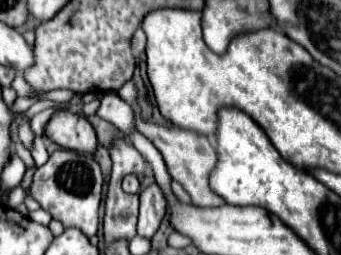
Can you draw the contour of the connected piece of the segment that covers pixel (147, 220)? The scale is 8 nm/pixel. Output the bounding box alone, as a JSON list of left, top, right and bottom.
[138,184,166,238]

